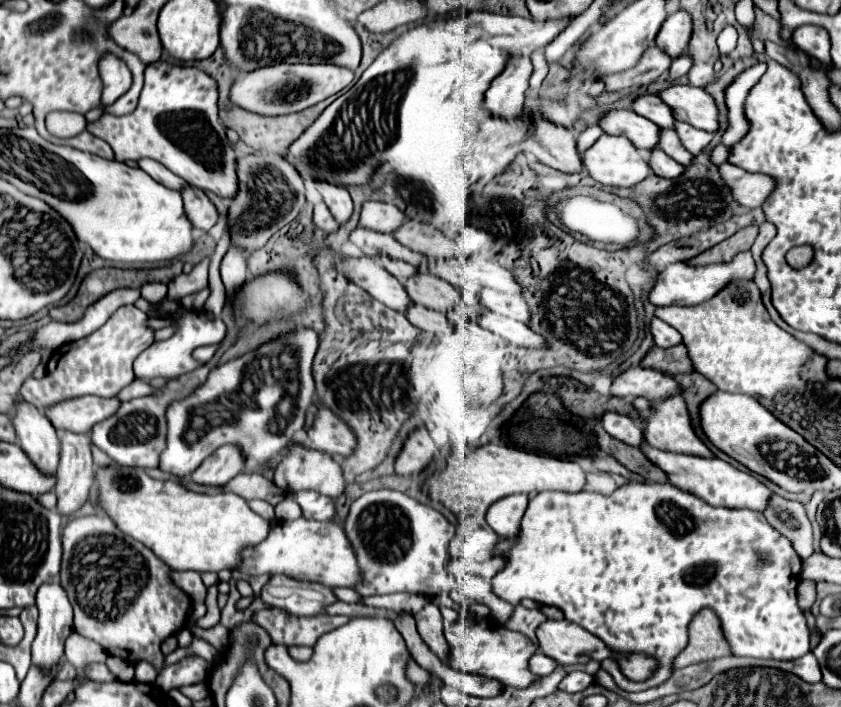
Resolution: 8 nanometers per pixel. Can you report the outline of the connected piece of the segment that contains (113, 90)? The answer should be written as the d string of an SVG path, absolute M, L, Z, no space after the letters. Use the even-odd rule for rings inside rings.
M108 54L100 60L100 76L104 82L101 100L106 106L114 104L130 88L132 76L130 76L126 64L112 54Z

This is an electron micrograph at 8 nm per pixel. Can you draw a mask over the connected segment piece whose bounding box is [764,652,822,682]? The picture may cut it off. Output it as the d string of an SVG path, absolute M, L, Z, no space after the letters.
M808 652L806 656L802 656L798 660L788 660L788 662L764 660L764 666L778 668L778 670L784 670L784 672L792 672L792 674L800 676L804 682L820 682L822 680L818 660L816 660L816 656L812 652Z

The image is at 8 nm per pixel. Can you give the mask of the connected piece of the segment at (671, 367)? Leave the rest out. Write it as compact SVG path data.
M678 344L674 348L654 348L648 352L648 356L642 360L642 366L660 370L664 374L692 374L694 364L688 356L688 350L684 344Z

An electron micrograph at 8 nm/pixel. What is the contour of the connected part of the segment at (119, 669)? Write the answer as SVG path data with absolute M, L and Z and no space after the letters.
M111 655L106 659L108 669L121 681L129 682L134 680L135 668L133 664L121 660L119 658L112 658Z

